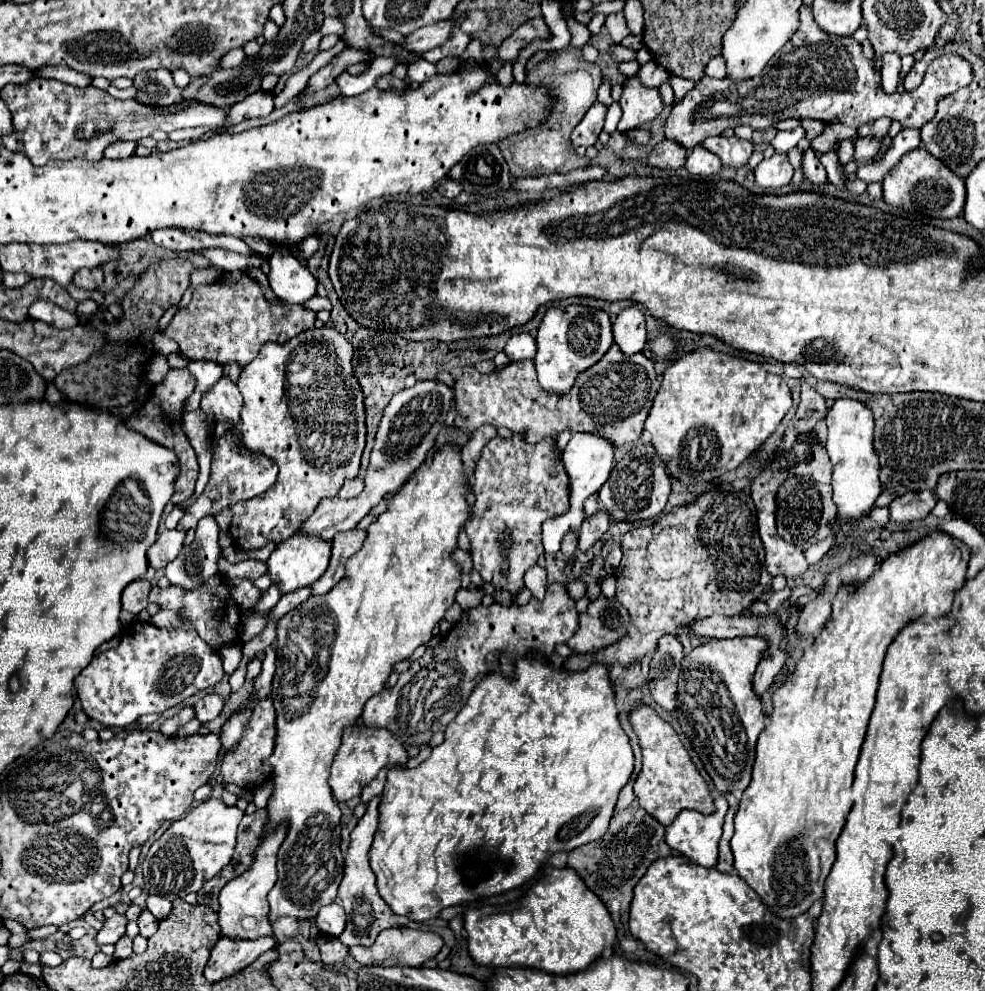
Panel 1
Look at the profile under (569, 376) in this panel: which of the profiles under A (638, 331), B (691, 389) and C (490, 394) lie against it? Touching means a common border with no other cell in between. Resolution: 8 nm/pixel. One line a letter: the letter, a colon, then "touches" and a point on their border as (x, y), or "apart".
A: touches (611, 330)
B: apart
C: touches (576, 379)

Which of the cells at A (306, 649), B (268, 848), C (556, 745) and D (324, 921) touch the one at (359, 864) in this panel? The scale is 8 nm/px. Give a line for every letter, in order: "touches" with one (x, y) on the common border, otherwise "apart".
A: touches (340, 879)
B: apart
C: touches (373, 872)
D: touches (345, 916)

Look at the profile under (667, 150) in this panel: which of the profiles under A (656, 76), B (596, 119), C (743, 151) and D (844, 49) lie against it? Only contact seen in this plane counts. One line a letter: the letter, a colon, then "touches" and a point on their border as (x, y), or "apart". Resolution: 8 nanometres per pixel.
A: apart
B: apart
C: apart
D: touches (677, 142)

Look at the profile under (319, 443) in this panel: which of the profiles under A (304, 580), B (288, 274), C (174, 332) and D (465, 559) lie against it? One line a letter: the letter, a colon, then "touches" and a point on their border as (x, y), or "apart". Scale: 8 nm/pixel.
A: touches (289, 536)
B: apart
C: touches (276, 342)
D: apart

